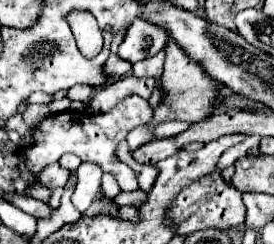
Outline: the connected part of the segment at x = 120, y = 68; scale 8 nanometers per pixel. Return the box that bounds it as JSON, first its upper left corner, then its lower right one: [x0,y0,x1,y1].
[103,53,131,83]

